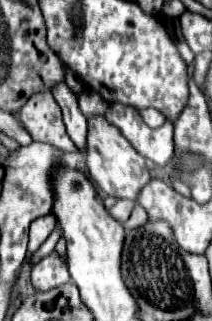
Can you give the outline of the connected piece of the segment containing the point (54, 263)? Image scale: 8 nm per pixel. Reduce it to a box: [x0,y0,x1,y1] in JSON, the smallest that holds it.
[31,251,69,291]

